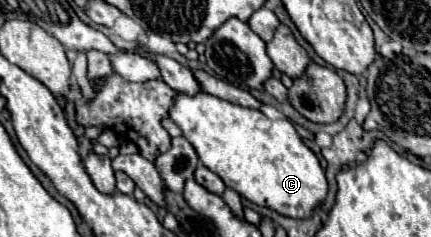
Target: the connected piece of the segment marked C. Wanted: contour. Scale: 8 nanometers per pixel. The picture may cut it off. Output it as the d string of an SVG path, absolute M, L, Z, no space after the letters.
M178 92L170 118L196 148L200 162L246 200L288 218L310 218L326 200L328 182L320 160L298 136L290 120L268 120L260 110L242 108L208 92L186 96Z

